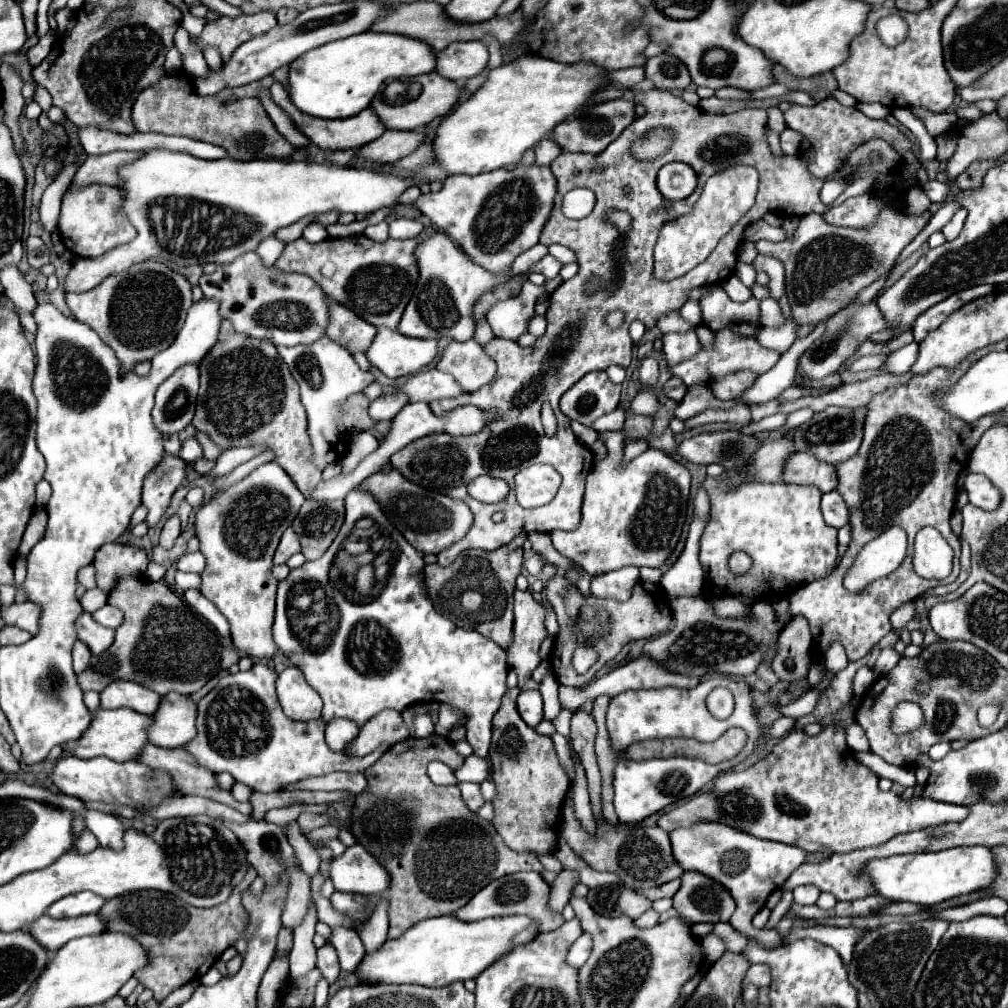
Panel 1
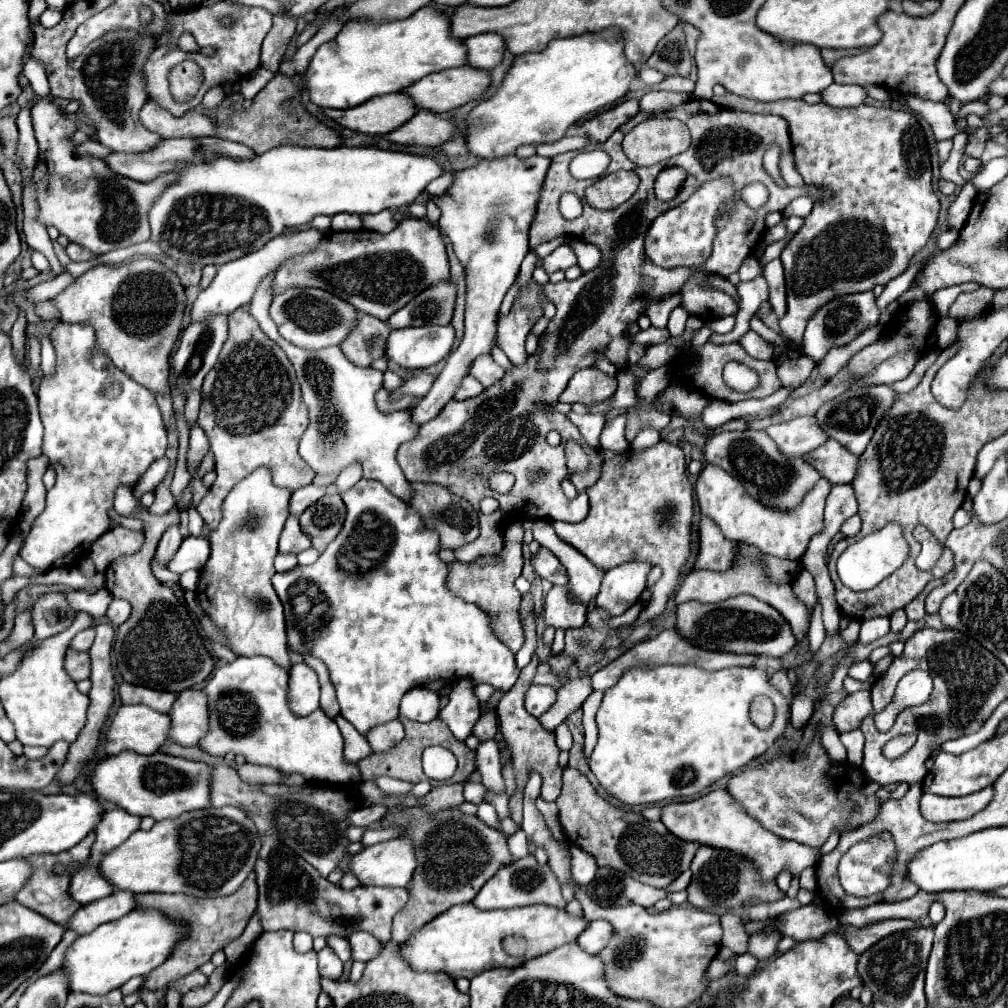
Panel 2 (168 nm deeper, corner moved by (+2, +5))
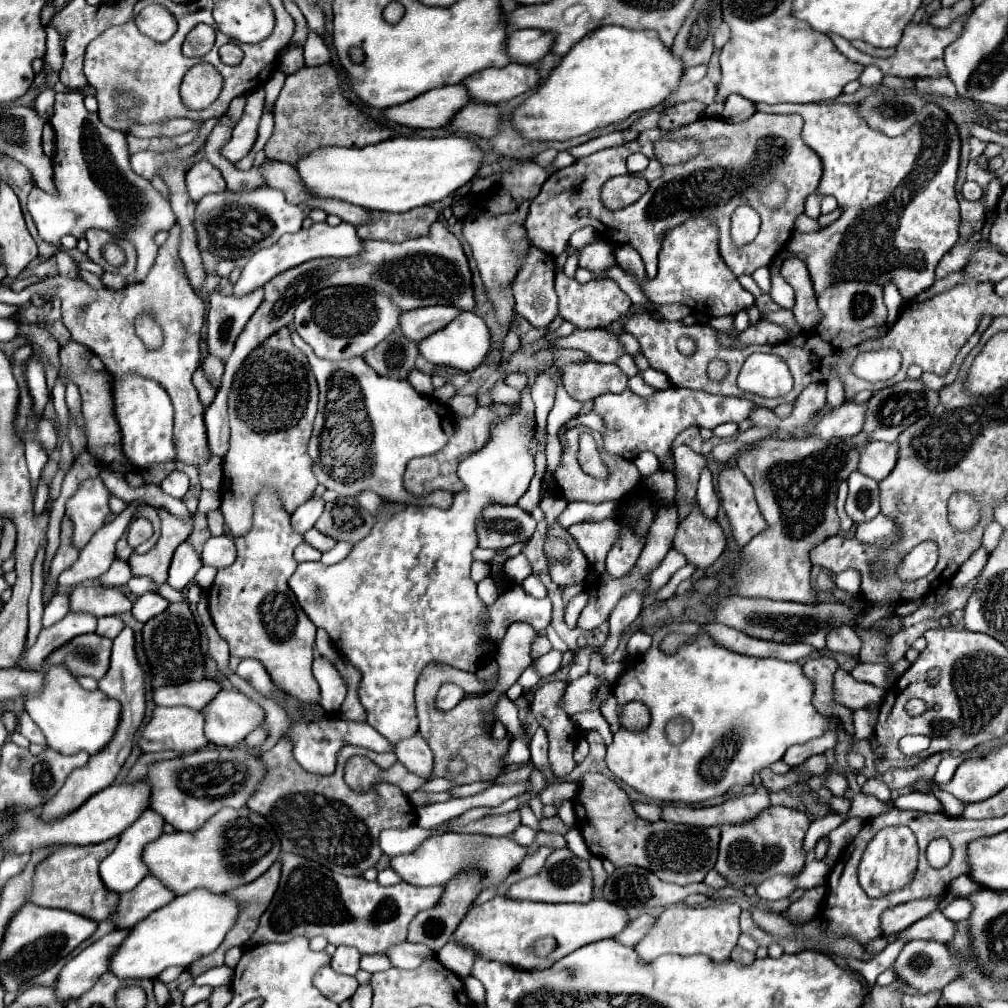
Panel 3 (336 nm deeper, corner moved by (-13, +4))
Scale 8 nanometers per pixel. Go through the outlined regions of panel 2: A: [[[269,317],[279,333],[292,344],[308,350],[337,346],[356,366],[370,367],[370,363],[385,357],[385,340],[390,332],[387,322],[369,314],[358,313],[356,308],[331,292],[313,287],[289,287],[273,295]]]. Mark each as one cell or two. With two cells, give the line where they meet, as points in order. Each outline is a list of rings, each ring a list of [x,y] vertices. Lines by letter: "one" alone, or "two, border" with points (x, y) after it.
A: two, border (359, 313), (351, 324), (350, 331), (339, 345)

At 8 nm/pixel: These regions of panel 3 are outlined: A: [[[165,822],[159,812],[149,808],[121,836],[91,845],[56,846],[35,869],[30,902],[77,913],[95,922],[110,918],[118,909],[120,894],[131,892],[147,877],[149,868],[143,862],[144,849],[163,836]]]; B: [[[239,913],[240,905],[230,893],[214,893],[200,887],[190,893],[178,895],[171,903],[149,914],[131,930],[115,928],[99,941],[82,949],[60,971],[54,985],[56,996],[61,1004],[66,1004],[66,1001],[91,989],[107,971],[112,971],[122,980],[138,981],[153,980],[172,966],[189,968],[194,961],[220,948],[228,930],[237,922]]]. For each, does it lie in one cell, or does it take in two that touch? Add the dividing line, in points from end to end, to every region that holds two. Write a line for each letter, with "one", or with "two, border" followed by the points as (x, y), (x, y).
A: two, border (118, 837), (114, 848), (99, 864), (99, 876), (110, 890), (119, 894)
B: two, border (130, 930), (109, 960), (108, 970)

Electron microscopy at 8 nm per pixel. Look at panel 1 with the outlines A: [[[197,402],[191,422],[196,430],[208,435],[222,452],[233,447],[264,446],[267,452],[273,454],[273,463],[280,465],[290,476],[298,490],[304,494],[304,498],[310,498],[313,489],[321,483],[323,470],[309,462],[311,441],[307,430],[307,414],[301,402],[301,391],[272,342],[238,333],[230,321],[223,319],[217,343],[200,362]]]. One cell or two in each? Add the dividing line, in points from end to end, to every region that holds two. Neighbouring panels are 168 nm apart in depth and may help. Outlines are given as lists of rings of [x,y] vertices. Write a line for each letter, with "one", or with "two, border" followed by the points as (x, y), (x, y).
A: one

